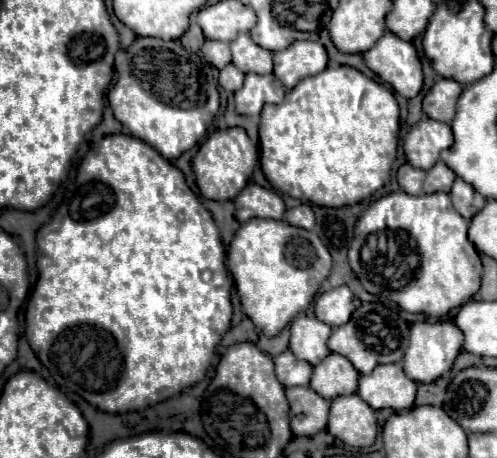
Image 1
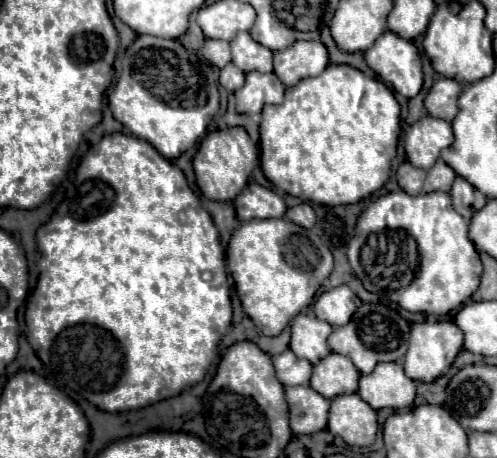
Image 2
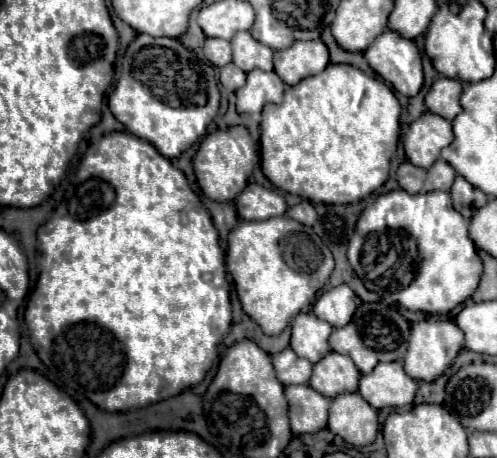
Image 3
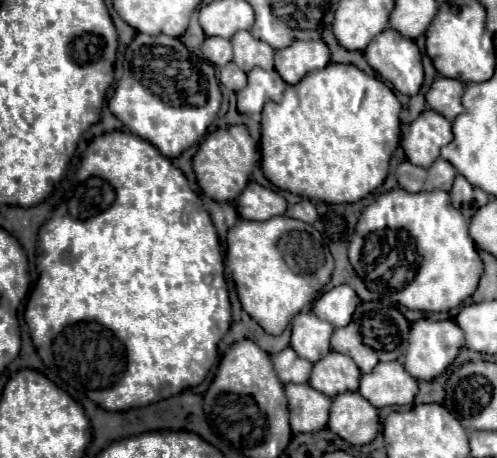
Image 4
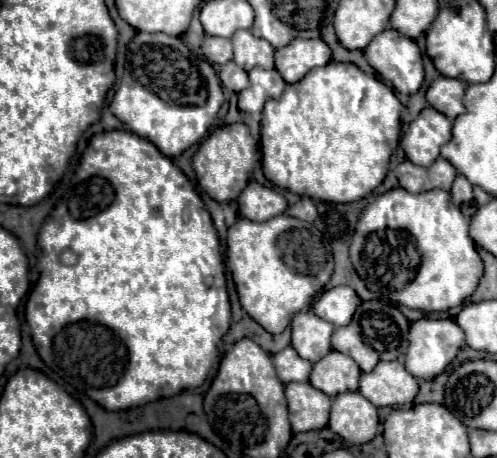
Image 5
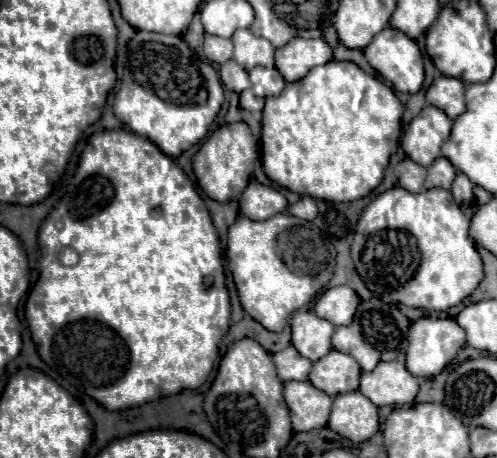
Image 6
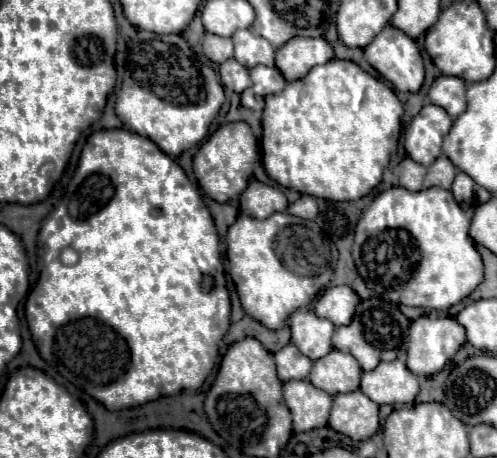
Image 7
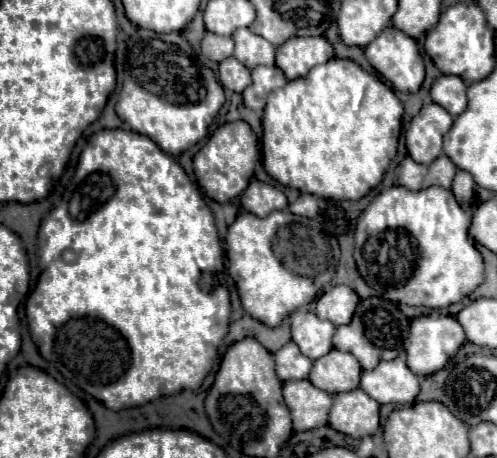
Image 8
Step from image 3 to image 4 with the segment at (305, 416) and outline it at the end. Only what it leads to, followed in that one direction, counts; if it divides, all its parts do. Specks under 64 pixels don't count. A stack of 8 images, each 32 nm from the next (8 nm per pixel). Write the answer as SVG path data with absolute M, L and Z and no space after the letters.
M288 384L286 398L290 410L290 428L294 434L326 428L332 404L326 394L314 390L310 384Z

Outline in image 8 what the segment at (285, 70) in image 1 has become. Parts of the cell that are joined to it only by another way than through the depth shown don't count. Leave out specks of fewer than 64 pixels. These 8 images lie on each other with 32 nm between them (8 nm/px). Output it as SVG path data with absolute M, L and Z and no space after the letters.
M324 36L292 38L276 48L276 66L288 76L288 80L302 78L316 64L324 64L334 58L334 48Z

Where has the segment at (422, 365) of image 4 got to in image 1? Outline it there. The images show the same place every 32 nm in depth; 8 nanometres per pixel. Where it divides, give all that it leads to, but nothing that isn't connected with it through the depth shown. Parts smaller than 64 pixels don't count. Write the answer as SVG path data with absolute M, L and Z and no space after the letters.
M450 320L412 324L410 346L408 346L408 352L404 356L404 372L406 372L406 376L410 380L422 382L422 384L430 384L430 382L438 380L444 372L448 372L452 368L456 356L462 350L462 342L464 342L464 334Z

